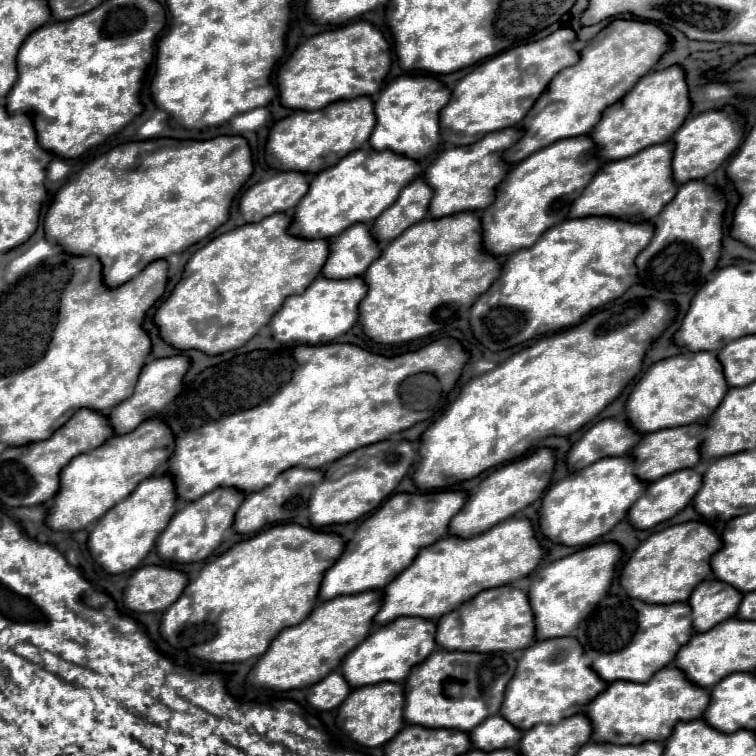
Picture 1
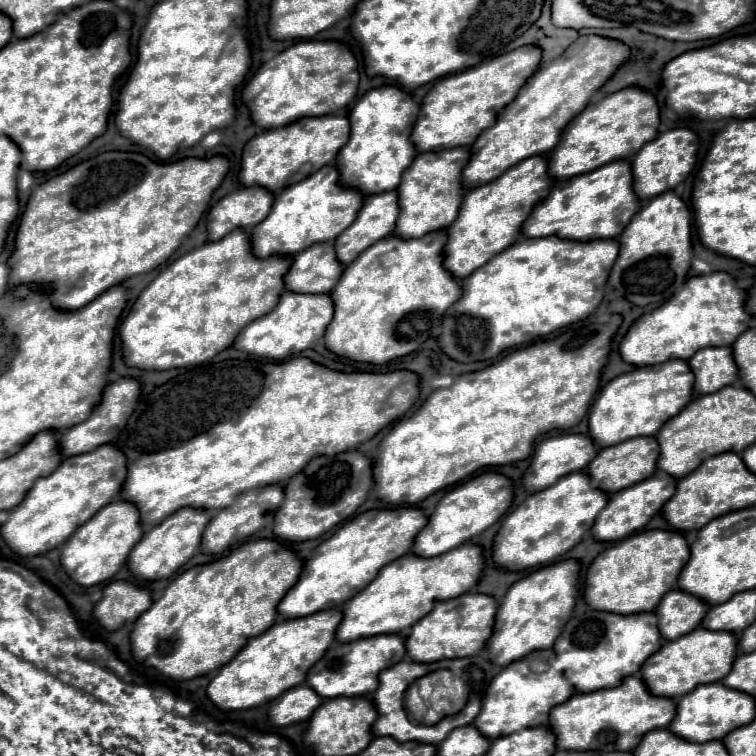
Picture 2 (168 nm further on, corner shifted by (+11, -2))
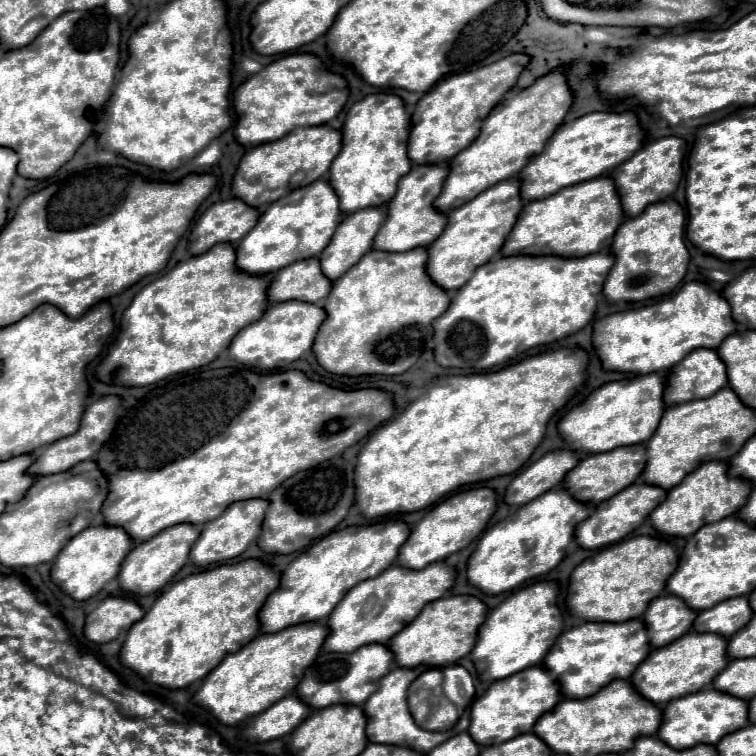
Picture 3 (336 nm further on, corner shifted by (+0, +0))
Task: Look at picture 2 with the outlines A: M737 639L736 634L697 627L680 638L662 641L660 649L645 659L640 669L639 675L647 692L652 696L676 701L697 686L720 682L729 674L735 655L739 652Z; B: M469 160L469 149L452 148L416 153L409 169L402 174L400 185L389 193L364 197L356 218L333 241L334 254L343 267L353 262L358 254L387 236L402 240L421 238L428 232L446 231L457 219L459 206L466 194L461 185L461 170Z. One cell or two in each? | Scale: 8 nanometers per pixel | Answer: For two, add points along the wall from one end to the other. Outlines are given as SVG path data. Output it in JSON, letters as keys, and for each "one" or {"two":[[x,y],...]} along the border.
{"A":"one","B":{"two":[[396,190],[397,215],[392,234]]}}

